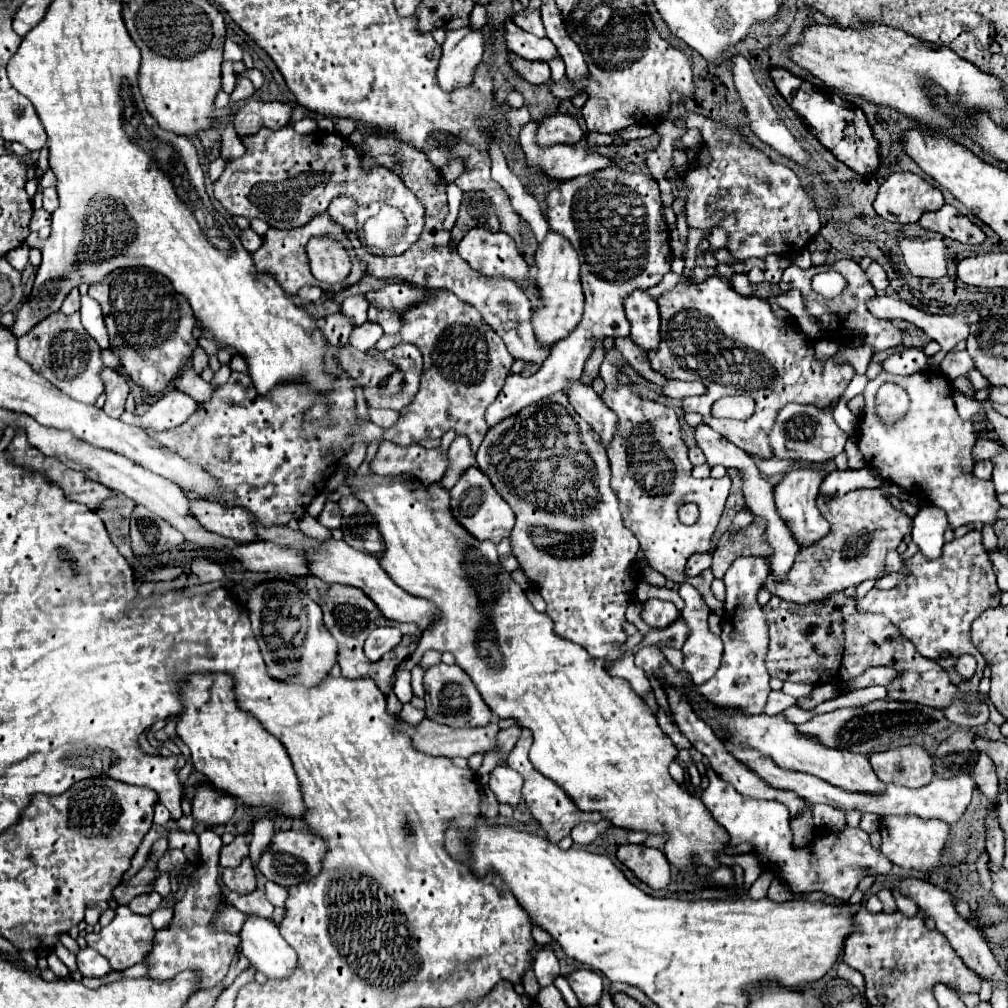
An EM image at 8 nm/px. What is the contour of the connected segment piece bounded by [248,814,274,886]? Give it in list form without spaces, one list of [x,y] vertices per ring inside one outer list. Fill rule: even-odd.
[[[272,814],[260,818],[256,824],[254,824],[254,830],[252,830],[252,842],[250,842],[250,860],[254,864],[254,870],[256,870],[256,878],[260,882],[260,886],[266,882],[266,878],[258,872],[258,860],[262,856],[262,852],[268,848],[272,836],[274,836],[274,830],[272,830],[272,820],[270,820]]]

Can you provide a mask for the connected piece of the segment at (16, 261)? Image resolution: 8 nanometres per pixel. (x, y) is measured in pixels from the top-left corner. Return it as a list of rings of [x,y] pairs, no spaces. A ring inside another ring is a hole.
[[[22,244],[22,246],[18,246],[16,250],[10,250],[8,254],[6,254],[6,258],[8,258],[8,262],[16,268],[16,270],[24,270],[24,266],[28,264],[28,246],[26,244]]]

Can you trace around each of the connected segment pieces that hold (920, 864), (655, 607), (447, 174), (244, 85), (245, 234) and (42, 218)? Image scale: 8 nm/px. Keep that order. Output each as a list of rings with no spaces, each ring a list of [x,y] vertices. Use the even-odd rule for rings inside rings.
[[[888,816],[880,820],[880,850],[894,862],[906,870],[922,870],[930,872],[940,864],[940,854],[948,838],[948,824],[940,820],[924,820],[918,816]]]
[[[648,600],[642,608],[642,618],[650,628],[662,630],[662,628],[668,628],[670,624],[674,624],[680,618],[680,612],[676,610],[676,606],[672,602]]]
[[[456,160],[456,162],[450,162],[446,166],[441,168],[442,176],[448,182],[453,182],[456,176],[459,176],[464,170],[464,163],[462,160]]]
[[[240,76],[238,82],[236,82],[234,92],[230,94],[230,98],[232,98],[232,104],[234,104],[234,102],[238,102],[238,100],[244,100],[244,98],[252,96],[252,94],[254,94],[254,86],[252,86],[252,82],[250,82],[246,76]]]
[[[242,230],[240,232],[240,240],[242,240],[242,246],[248,250],[248,252],[254,252],[254,250],[258,250],[260,246],[262,246],[262,238],[254,232],[254,230]]]
[[[34,210],[30,220],[30,230],[38,232],[42,226],[50,226],[50,214],[46,210]]]

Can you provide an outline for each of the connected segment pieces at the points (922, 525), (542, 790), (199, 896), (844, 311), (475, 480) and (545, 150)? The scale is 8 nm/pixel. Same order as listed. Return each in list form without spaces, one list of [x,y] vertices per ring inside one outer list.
[[[922,506],[914,516],[912,542],[916,542],[926,560],[936,560],[942,556],[944,532],[948,528],[946,514],[936,506]]]
[[[522,728],[522,734],[520,734],[516,746],[514,746],[512,752],[508,754],[508,764],[510,764],[514,770],[518,770],[518,772],[522,774],[522,778],[524,778],[522,798],[524,798],[526,806],[530,808],[532,816],[534,816],[534,818],[540,822],[540,826],[546,830],[548,840],[554,842],[554,844],[558,844],[564,836],[568,836],[568,834],[572,832],[572,828],[574,828],[576,824],[580,824],[580,822],[600,822],[600,820],[602,820],[602,814],[600,814],[600,812],[584,812],[584,810],[580,810],[580,808],[574,804],[574,800],[572,800],[556,782],[552,782],[550,778],[542,776],[542,774],[530,764],[530,760],[528,760],[528,750],[530,750],[530,746],[532,746],[532,732],[530,732],[528,728]]]
[[[204,830],[198,834],[198,838],[200,838],[200,864],[192,874],[184,898],[174,906],[172,922],[164,930],[158,930],[154,936],[154,948],[146,958],[146,962],[150,964],[146,976],[156,980],[168,980],[174,978],[180,970],[200,970],[202,976],[200,988],[212,988],[214,984],[226,978],[228,966],[234,954],[238,952],[240,938],[210,928],[210,920],[216,908],[222,904],[222,892],[218,884],[220,876],[218,852],[222,848],[222,840],[214,830]]]
[[[838,260],[838,262],[834,262],[834,264],[830,264],[830,266],[824,266],[824,268],[836,270],[836,272],[840,272],[840,274],[846,278],[848,288],[846,288],[840,296],[836,296],[836,298],[832,298],[832,300],[826,300],[826,298],[820,298],[818,294],[814,294],[814,290],[810,288],[810,278],[812,278],[814,274],[822,272],[822,266],[812,266],[810,270],[802,270],[802,268],[794,266],[794,264],[784,270],[784,276],[782,276],[782,280],[780,280],[780,292],[800,290],[806,310],[816,318],[816,322],[820,324],[822,330],[836,330],[836,334],[838,334],[836,340],[838,340],[840,344],[846,344],[846,342],[850,342],[850,340],[854,340],[854,338],[860,338],[862,344],[872,346],[874,354],[878,354],[878,352],[882,352],[882,350],[888,350],[888,348],[892,348],[892,346],[902,344],[904,332],[902,332],[900,328],[896,328],[890,320],[878,320],[878,318],[874,318],[874,316],[868,312],[868,306],[866,306],[866,304],[868,304],[876,294],[874,294],[874,288],[868,284],[866,274],[864,274],[864,270],[858,266],[858,262],[854,262],[854,260]]]
[[[470,466],[460,480],[456,482],[456,486],[450,490],[452,496],[452,514],[454,518],[478,540],[492,540],[494,544],[498,544],[502,538],[510,536],[512,528],[514,528],[514,512],[508,506],[508,502],[504,502],[504,498],[500,498],[500,494],[496,492],[496,488],[492,486],[490,478],[478,468],[478,466]]]
[[[534,120],[522,126],[520,130],[522,150],[532,168],[540,168],[556,180],[570,180],[582,174],[596,172],[610,164],[606,156],[588,152],[584,148],[576,148],[574,145],[540,146],[536,144],[536,132],[538,132],[538,124]]]

